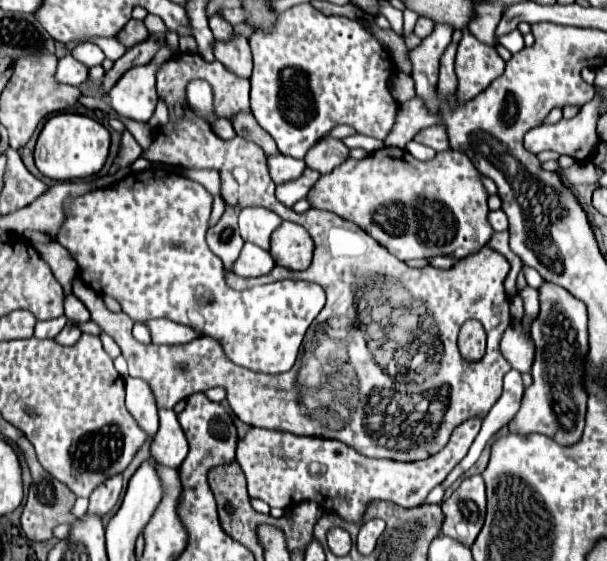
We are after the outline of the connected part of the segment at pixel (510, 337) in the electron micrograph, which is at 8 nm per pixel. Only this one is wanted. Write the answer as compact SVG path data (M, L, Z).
M512 323L502 337L500 351L506 357L513 369L521 373L530 372L534 361L534 343L524 333L520 323Z

